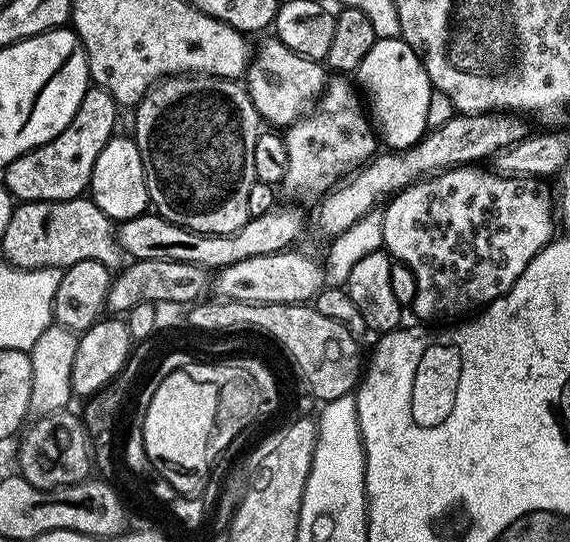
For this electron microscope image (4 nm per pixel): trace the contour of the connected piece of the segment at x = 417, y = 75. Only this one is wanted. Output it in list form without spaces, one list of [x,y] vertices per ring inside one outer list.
[[[380,37],[375,40],[374,46],[368,51],[368,55],[364,55],[364,59],[358,64],[356,70],[356,78],[358,77],[357,84],[360,86],[362,84],[362,89],[366,92],[366,97],[370,100],[370,109],[368,105],[368,113],[372,118],[373,124],[376,126],[377,136],[386,144],[385,148],[390,151],[405,151],[416,144],[422,137],[426,136],[428,132],[428,125],[426,125],[426,119],[431,116],[430,114],[430,99],[432,96],[432,90],[430,90],[430,85],[432,86],[432,73],[427,66],[423,65],[421,57],[418,55],[417,49],[413,49],[408,42],[402,40],[401,37]]]

